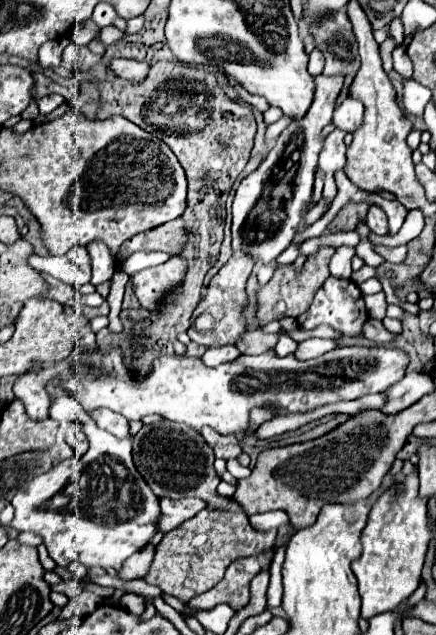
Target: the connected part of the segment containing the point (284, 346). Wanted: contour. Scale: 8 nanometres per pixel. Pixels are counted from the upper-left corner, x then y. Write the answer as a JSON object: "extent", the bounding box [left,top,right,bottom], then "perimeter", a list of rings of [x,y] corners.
{"extent":[272,335,298,357],"perimeter":[[[280,335],[280,341],[276,343],[276,347],[272,349],[274,353],[276,353],[276,357],[286,357],[286,355],[290,355],[290,353],[294,353],[296,351],[296,347],[298,347],[298,343],[294,343],[288,335]]]}

